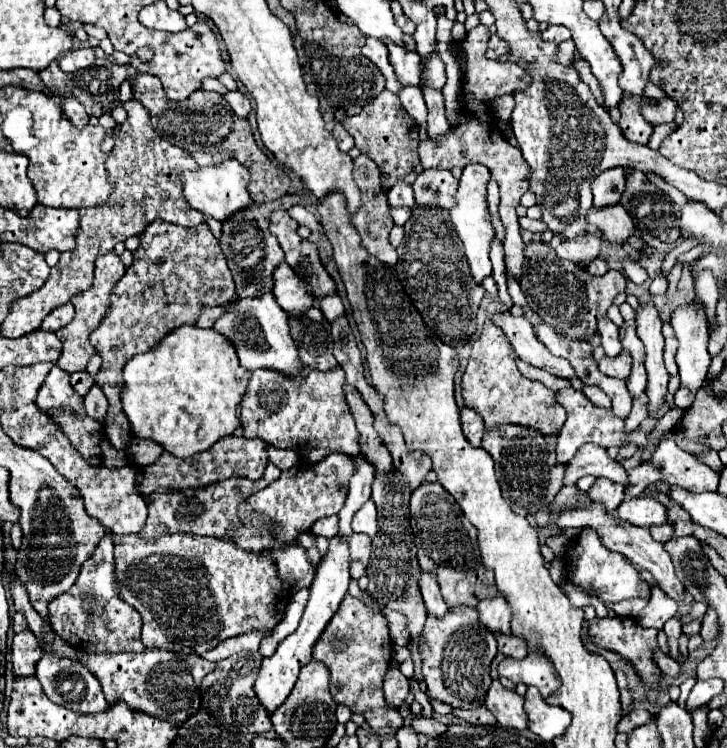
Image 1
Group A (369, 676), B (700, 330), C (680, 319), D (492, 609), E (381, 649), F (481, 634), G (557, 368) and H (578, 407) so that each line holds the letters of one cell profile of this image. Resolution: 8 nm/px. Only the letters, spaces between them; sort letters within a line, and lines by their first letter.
A E
B C
D
F
G
H

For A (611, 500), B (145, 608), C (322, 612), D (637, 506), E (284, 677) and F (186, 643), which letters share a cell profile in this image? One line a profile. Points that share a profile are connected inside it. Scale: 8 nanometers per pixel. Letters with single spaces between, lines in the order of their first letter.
A
B F
C E
D

